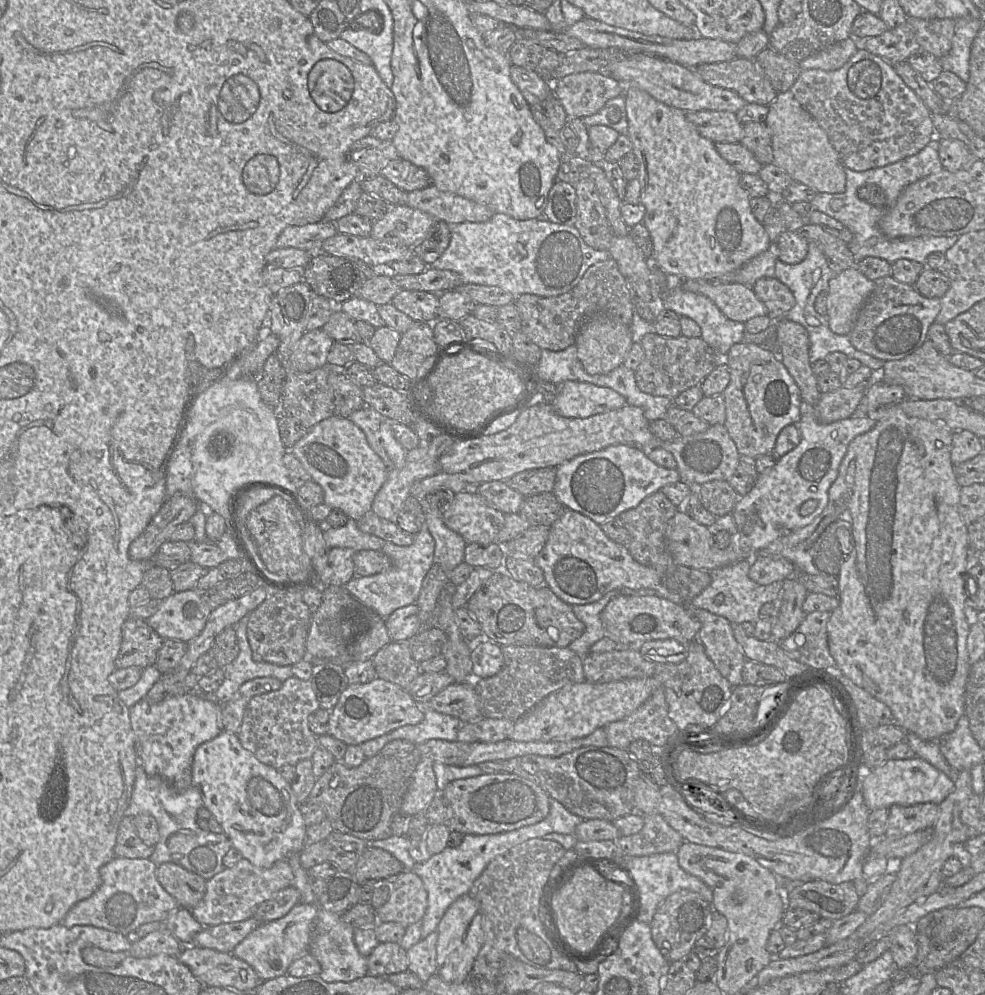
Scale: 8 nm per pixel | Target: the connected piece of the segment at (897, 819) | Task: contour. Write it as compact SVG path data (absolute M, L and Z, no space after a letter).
M931 802L912 806L894 804L889 807L887 830L884 836L902 837L917 831L932 829L938 814L938 805Z

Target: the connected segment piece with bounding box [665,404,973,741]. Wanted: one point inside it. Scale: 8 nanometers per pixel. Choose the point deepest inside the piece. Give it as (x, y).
(891, 534)

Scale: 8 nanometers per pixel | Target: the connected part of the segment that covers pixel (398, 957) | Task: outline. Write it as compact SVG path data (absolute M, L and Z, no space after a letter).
M379 943L367 957L367 975L386 977L408 970L407 951L399 943Z

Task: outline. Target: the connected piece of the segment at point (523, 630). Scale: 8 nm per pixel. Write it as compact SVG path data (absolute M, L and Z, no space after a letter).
M494 571L472 595L466 607L480 624L482 637L500 646L567 647L584 632L584 624L574 614L572 605L561 600L547 585L534 587L513 579L505 571Z

